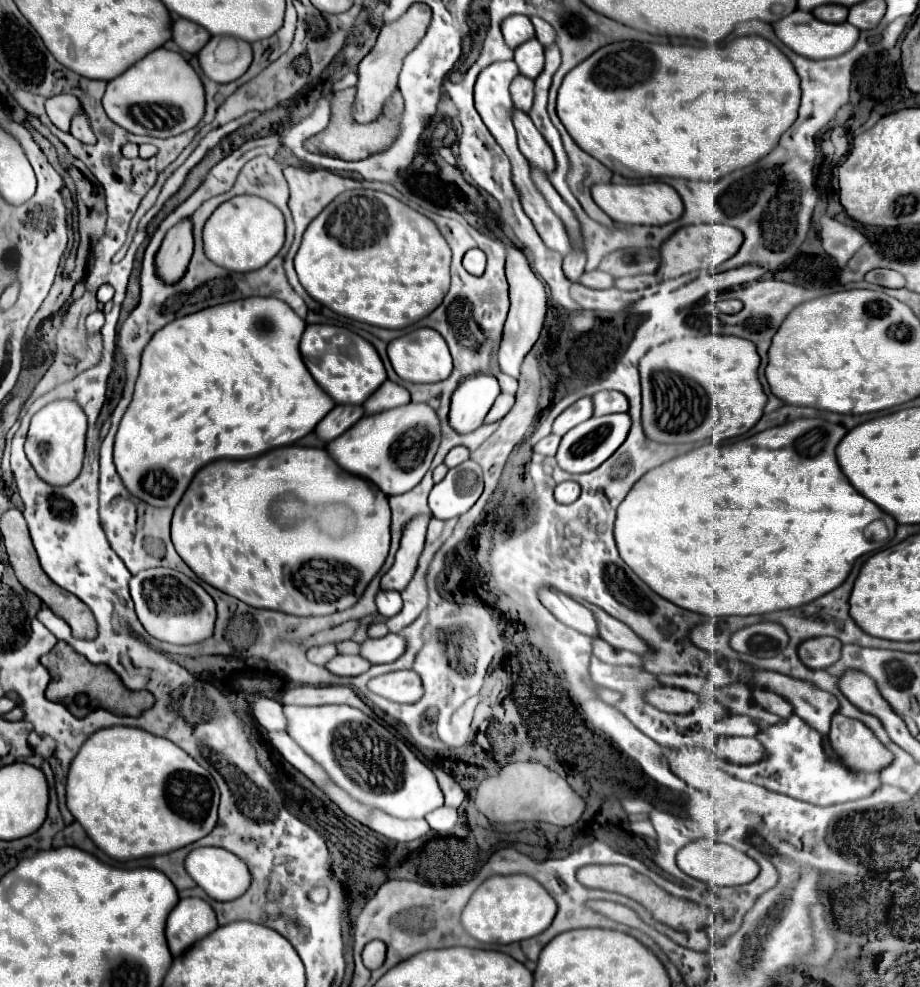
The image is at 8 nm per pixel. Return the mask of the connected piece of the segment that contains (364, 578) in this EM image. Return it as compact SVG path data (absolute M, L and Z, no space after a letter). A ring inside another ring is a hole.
M291 445L291 447L271 449L259 457L245 459L245 461L219 459L199 469L197 475L193 477L183 499L175 507L175 515L171 523L171 539L179 557L191 567L191 571L201 581L213 585L215 589L227 595L241 599L251 607L285 611L289 615L301 615L301 617L331 615L331 613L349 609L359 601L369 581L383 567L385 557L389 553L391 509L385 493L379 491L379 503L375 503L375 497L377 495L371 489L371 485L343 471L337 463L333 463L333 459L327 455L325 449ZM281 495L293 495L299 501L307 503L309 507L317 507L323 503L343 503L353 511L359 511L359 529L349 531L351 535L341 539L323 537L323 531L317 531L317 525L311 517L301 519L293 527L283 527L279 521L275 521L275 517L271 517L271 505ZM295 565L299 565L297 569L301 569L301 565L309 565L311 567L309 575L319 575L319 577L305 579L305 585L307 587L311 585L309 591L313 591L313 587L319 591L317 595L311 595L311 599L307 597L309 593L303 593L293 583L293 575L287 573L289 569L295 569Z

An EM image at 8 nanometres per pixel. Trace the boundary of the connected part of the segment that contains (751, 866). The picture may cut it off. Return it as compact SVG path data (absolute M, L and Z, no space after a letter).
M697 839L687 843L679 853L677 853L677 865L679 869L699 881L705 881L709 885L721 885L721 887L735 887L753 881L759 875L759 865L747 857L743 851L725 845L725 843L715 843L707 839Z

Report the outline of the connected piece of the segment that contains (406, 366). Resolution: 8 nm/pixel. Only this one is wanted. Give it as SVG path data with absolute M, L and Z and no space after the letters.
M427 327L415 329L407 335L393 339L387 347L387 355L389 355L389 361L395 369L395 373L403 381L411 381L411 383L437 383L437 381L449 377L449 373L453 369L449 347L445 345L445 341L441 341L441 335L435 329L427 329Z

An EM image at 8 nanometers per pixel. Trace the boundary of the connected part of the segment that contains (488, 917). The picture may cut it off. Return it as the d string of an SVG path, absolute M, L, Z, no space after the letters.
M491 875L471 895L463 909L465 931L483 943L515 943L543 933L557 913L555 899L529 875Z

